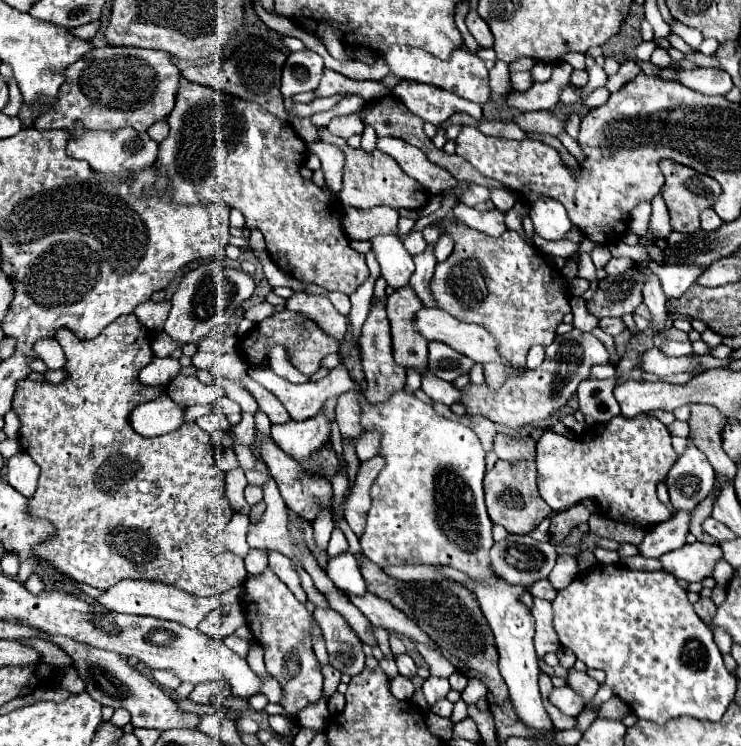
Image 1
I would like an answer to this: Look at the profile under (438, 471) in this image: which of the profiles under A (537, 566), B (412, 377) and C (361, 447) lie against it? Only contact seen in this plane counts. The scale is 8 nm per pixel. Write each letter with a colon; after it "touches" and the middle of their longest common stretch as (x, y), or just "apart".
A: touches (497, 575)
B: touches (408, 392)
C: touches (379, 438)

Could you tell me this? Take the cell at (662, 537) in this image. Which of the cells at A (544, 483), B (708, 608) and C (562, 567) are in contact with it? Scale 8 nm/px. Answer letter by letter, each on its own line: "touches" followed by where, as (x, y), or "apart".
A: touches (661, 522)
B: apart
C: apart

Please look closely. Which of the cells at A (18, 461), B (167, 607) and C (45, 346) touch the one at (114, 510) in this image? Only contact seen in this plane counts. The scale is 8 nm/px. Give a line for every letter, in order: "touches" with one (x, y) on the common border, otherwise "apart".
A: touches (36, 465)
B: touches (165, 582)
C: touches (62, 349)

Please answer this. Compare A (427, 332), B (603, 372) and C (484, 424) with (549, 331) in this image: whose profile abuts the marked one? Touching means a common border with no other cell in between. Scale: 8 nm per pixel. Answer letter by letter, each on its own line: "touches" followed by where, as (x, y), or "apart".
A: touches (483, 328)
B: apart
C: apart

